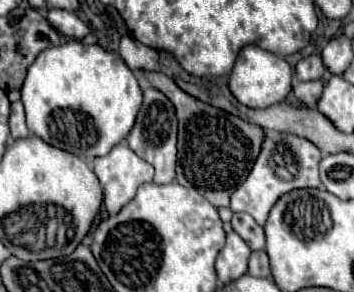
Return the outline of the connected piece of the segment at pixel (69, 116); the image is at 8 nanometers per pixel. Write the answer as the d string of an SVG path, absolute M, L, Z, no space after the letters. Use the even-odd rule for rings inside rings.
M68 40L66 44L40 52L40 56L36 56L36 60L30 64L20 92L28 130L40 136L44 142L72 152L80 158L104 156L116 144L120 144L130 134L142 104L142 90L138 86L138 80L124 64L124 60L98 44L82 44L80 40Z

